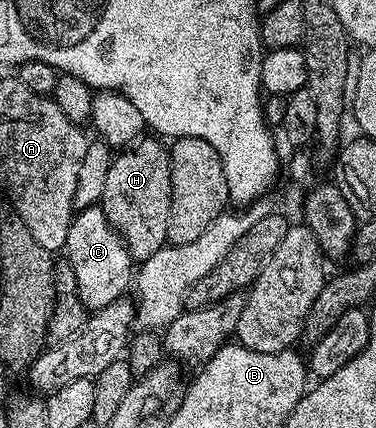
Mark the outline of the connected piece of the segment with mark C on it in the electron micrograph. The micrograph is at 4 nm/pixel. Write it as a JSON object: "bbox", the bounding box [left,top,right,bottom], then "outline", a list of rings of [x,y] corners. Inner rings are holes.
{"bbox":[65,206,133,312],"outline":[[[102,206],[84,207],[69,225],[69,237],[65,258],[73,265],[75,288],[88,312],[100,311],[105,305],[124,298],[133,283],[133,260],[123,244],[123,238],[115,232]]]}

